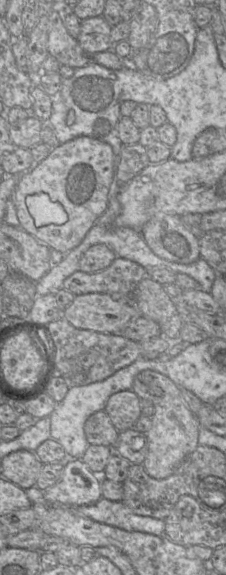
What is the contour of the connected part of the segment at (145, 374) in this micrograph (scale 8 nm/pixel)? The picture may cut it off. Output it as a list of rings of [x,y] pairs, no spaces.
[[[143,370],[138,373],[134,378],[132,390],[139,398],[149,400],[154,405],[152,426],[147,432],[148,451],[142,465],[152,478],[167,478],[198,447],[200,423],[185,404],[179,386],[157,371]]]

